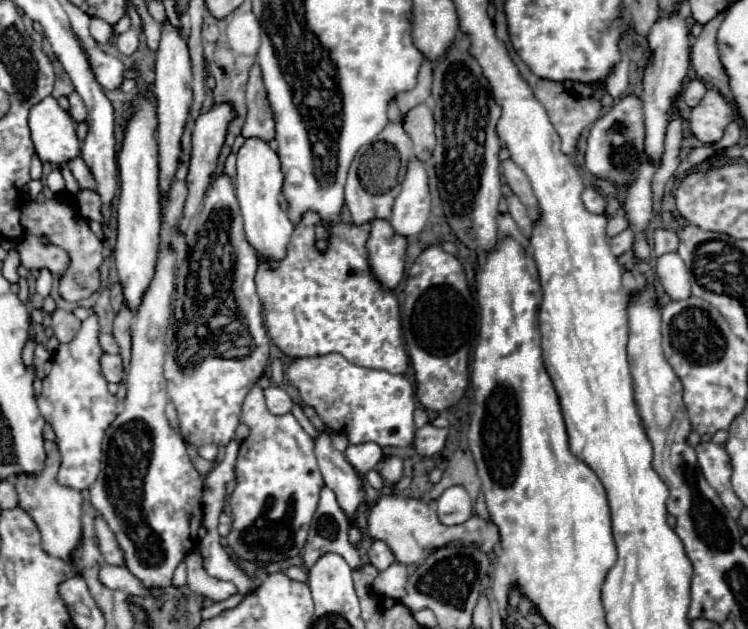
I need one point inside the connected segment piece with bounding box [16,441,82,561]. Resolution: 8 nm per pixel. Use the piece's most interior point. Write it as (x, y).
(57, 510)

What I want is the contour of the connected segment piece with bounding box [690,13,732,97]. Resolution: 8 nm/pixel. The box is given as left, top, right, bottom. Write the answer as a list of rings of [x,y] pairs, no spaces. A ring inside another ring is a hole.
[[[720,13],[716,19],[712,19],[704,25],[700,37],[692,45],[690,61],[692,61],[696,75],[702,81],[706,81],[708,85],[714,85],[724,97],[732,97],[730,87],[728,87],[728,75],[720,63],[718,45],[716,45],[716,33],[722,23],[722,17],[724,17],[724,13]]]

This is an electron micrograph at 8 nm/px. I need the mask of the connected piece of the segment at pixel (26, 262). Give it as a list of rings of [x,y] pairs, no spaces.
[[[24,235],[18,241],[18,253],[20,253],[20,261],[26,269],[50,269],[54,277],[60,277],[66,263],[68,263],[68,255],[56,247],[56,245],[46,245],[40,237],[36,235]]]

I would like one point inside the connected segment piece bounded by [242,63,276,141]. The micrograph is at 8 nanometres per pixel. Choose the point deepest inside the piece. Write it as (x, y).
(260, 122)

